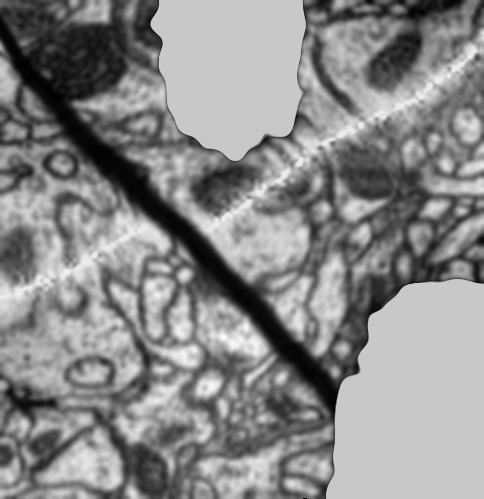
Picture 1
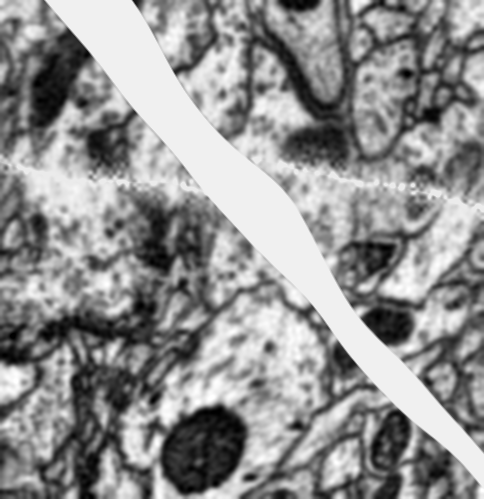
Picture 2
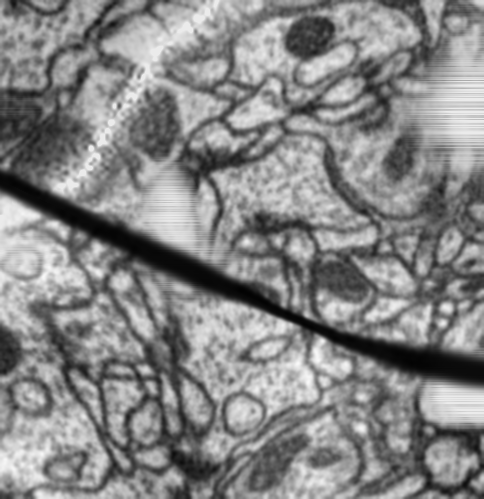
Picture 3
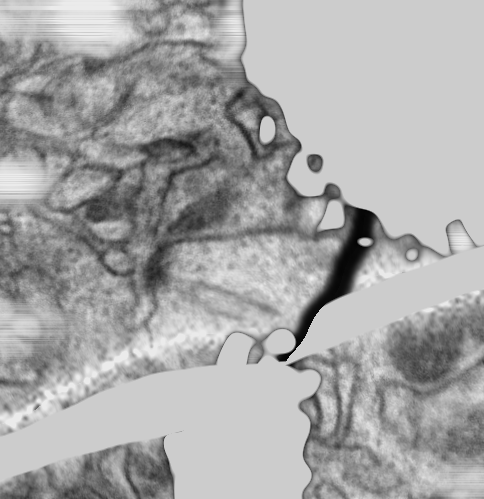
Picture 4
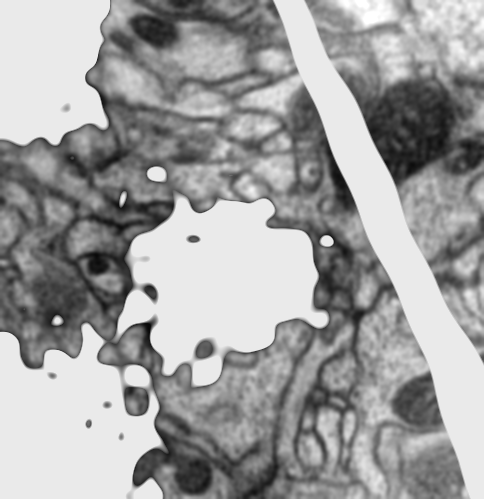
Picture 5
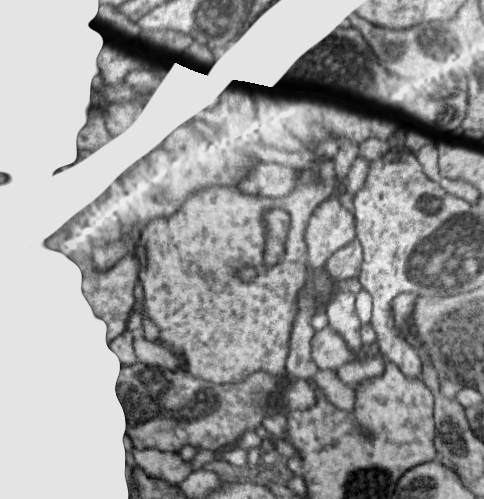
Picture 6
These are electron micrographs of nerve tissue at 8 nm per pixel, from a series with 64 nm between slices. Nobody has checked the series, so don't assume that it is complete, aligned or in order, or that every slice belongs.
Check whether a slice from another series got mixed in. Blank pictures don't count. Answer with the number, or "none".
2

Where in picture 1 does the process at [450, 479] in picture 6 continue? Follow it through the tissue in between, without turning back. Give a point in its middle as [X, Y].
[94, 461]

